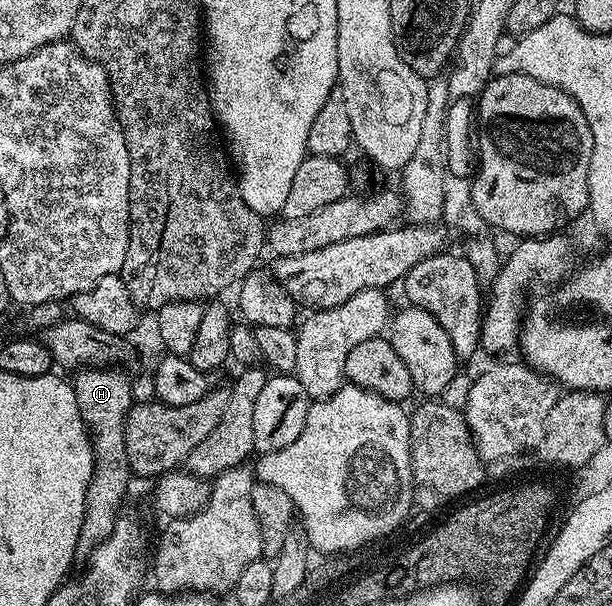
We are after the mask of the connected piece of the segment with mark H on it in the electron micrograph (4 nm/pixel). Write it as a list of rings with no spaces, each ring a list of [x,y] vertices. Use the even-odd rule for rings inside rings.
[[[86,366],[74,376],[77,377],[72,377],[71,383],[75,402],[79,402],[79,414],[93,443],[93,477],[87,486],[85,517],[77,543],[78,557],[88,558],[111,534],[122,511],[121,499],[129,492],[131,473],[125,445],[125,415],[133,409],[135,397],[128,378],[116,367]]]

